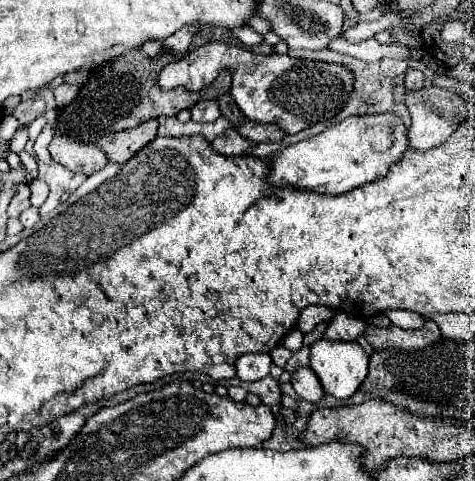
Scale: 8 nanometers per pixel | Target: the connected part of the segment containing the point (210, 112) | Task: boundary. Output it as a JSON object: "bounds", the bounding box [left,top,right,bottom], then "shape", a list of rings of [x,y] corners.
{"bounds":[191,100,219,122],"shape":[[[203,100],[191,108],[193,122],[215,122],[219,118],[219,104],[217,100]]]}

